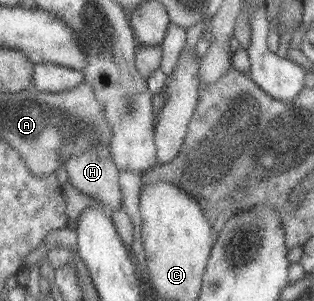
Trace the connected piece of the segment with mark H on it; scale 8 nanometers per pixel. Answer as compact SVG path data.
M108 146L90 147L80 155L73 155L63 162L67 181L96 200L109 213L121 208L117 168L111 160Z

